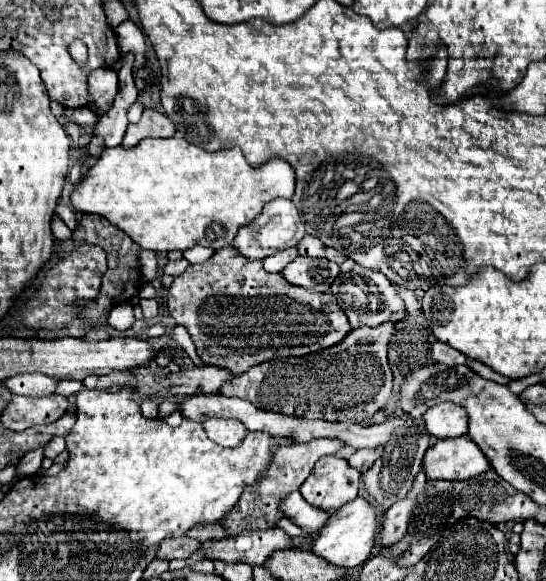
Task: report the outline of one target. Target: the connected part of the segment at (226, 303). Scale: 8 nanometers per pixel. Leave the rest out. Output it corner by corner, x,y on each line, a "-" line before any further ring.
220,249
202,265
188,265
186,273
178,275
168,289
168,311
174,321
188,329
198,357
206,365
226,369
232,375
242,375
250,367
278,359
278,357
302,357
326,347
338,345
350,331
348,317
338,307
334,295
304,291
304,287
292,287
282,275
266,275
262,261
244,259
234,249

